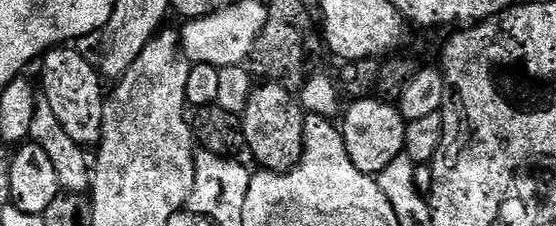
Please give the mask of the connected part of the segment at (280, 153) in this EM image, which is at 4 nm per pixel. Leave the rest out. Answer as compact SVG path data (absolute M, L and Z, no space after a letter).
M280 83L257 86L246 105L242 122L244 124L244 146L265 171L286 172L300 164L304 155L304 121L306 112L300 100Z

